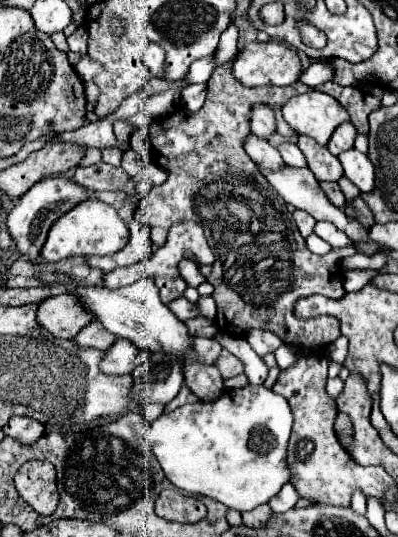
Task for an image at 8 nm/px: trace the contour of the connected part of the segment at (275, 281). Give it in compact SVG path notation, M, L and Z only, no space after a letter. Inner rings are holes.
M232 63L212 71L208 97L200 111L192 113L186 107L178 107L168 117L152 119L146 127L146 135L138 131L132 133L130 147L142 153L142 141L146 145L146 157L168 173L168 181L160 187L152 187L150 193L140 199L134 217L152 227L152 243L156 247L166 243L168 227L176 221L194 219L204 227L216 261L200 271L206 281L214 285L212 297L218 307L216 327L222 333L244 335L246 327L268 329L284 343L298 345L304 355L312 351L324 355L326 347L340 337L338 319L296 319L292 307L300 297L314 293L340 299L346 293L342 287L340 259L356 251L348 245L332 249L326 255L310 253L292 215L286 211L286 203L266 183L242 147L250 133L248 113L254 103L284 105L290 97L306 93L310 87L300 81L288 87L244 87L230 71Z

